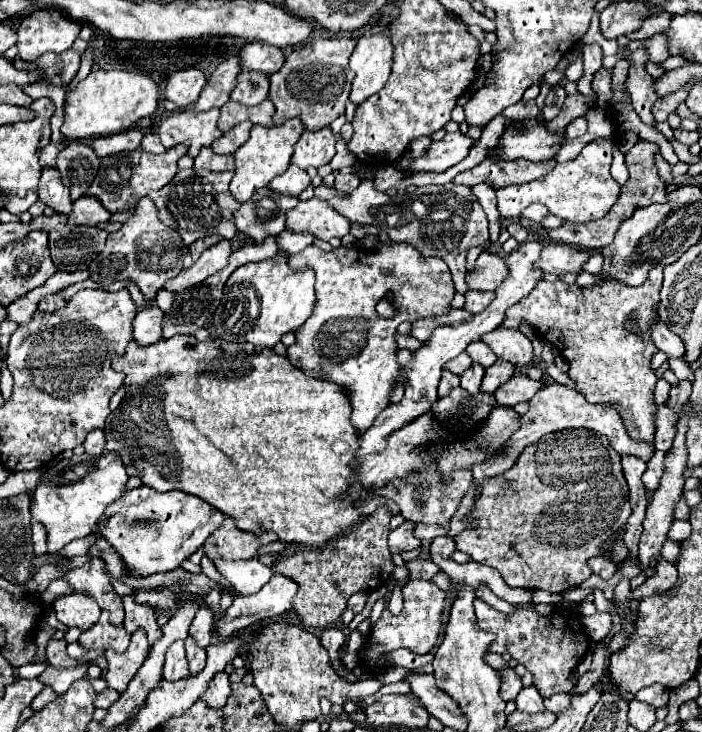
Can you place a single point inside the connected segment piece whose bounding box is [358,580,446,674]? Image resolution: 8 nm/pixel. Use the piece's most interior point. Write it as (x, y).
(417, 627)

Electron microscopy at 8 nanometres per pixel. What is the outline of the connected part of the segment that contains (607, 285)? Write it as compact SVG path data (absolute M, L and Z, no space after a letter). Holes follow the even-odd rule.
M656 264L642 286L632 288L622 282L604 282L602 286L588 286L582 288L578 284L564 284L564 282L538 282L536 288L522 298L518 304L514 304L504 320L504 328L518 328L520 322L528 322L536 334L550 342L570 364L568 376L576 384L576 390L590 402L590 404L618 404L618 412L626 424L628 436L632 440L642 440L646 444L654 444L654 384L656 376L652 372L650 360L652 354L658 352L656 346L650 340L650 320L658 314L656 304L660 300L660 288L662 288L662 264ZM628 316L634 316L640 324L640 334L628 332L624 328L624 322Z

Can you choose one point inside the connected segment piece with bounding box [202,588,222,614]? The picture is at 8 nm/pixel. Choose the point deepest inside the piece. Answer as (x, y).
(211, 599)

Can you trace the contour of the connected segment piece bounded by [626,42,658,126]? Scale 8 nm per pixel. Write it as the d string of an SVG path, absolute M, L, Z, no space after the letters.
M630 42L628 46L632 50L632 64L630 64L626 88L632 96L632 106L636 114L640 116L640 120L654 126L652 104L658 100L658 96L654 96L654 90L652 90L652 76L644 70L644 64L648 62L646 50L642 42Z

